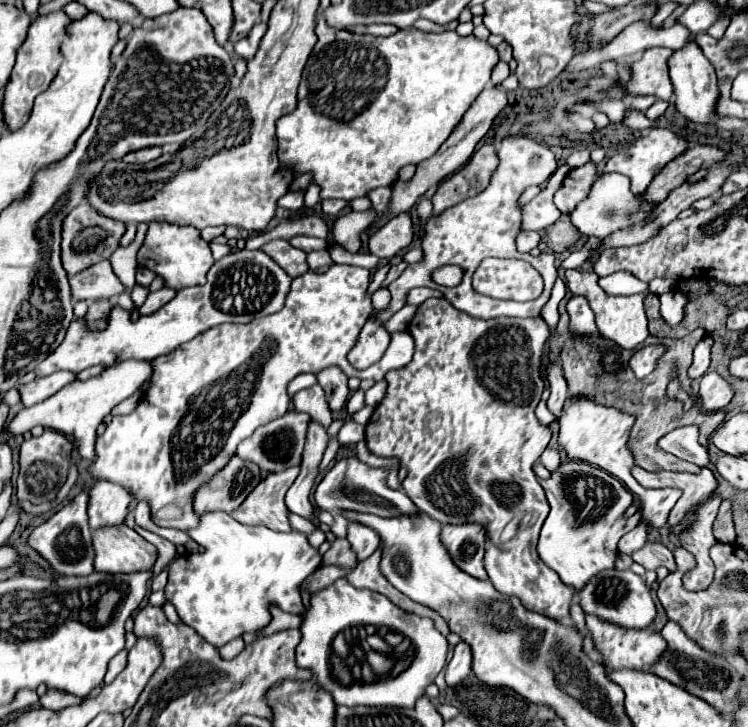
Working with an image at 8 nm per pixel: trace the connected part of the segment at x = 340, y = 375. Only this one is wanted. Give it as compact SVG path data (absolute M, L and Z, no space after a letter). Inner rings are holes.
M328 367L318 373L318 385L326 393L326 401L332 411L340 411L350 395L348 389L348 377L340 367Z

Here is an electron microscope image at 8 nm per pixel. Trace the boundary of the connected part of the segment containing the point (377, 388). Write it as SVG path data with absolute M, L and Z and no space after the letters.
M380 381L380 383L376 383L374 387L370 387L368 391L366 391L366 405L378 405L380 401L382 401L382 397L386 395L386 387L388 387L388 383L386 381Z

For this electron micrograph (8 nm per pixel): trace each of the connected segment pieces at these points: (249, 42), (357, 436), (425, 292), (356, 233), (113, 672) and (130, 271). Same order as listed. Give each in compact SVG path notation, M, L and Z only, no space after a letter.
M256 23L256 25L252 27L252 31L248 33L248 37L244 37L244 39L238 41L238 43L234 43L234 53L240 55L240 57L244 57L244 59L252 59L254 53L258 51L260 39L262 39L264 33L266 33L266 27L268 27L266 23Z
M350 419L350 421L340 429L340 433L338 433L340 445L358 443L358 441L362 441L362 439L364 439L364 425L360 425L360 423L352 421L352 419Z
M418 287L418 289L412 289L410 293L408 293L408 303L410 305L422 305L426 299L430 299L430 297L444 297L440 291L436 291L436 289L428 289L428 287Z
M370 207L364 213L348 213L348 215L338 217L332 225L334 241L340 245L346 245L346 249L350 249L350 251L358 251L360 233L374 221L374 217L376 217L374 207Z
M123 649L113 657L108 665L108 670L104 677L105 684L111 683L126 667L128 650Z
M138 224L135 240L128 247L119 247L110 257L113 271L127 291L131 291L136 283L136 256L142 246L147 229L148 224Z

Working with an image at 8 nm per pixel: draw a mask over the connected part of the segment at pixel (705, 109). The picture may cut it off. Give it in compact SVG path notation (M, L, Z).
M694 39L684 47L674 51L670 57L670 79L674 83L674 95L676 95L676 111L686 117L692 123L698 125L714 125L716 115L716 103L720 97L718 85L716 85L716 73L710 61L704 57L702 49L694 43Z

